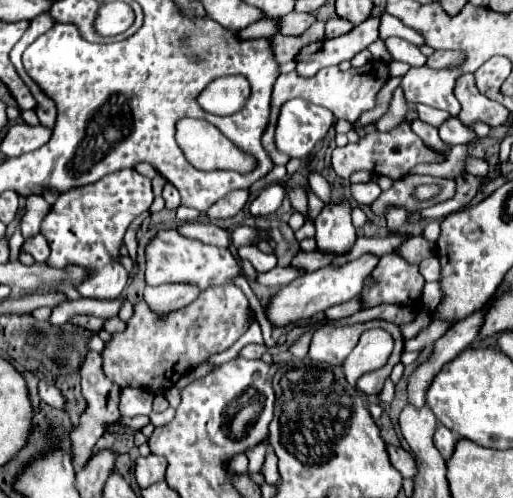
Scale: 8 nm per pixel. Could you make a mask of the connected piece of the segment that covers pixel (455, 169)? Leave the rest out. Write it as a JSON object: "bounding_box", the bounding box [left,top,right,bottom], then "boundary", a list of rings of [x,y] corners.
{"bounding_box":[405,144,469,179],"boundary":[[[469,144],[455,145],[450,150],[449,157],[444,162],[433,164],[419,164],[415,168],[413,168],[413,170],[411,170],[409,174],[406,174],[405,176],[412,174],[420,174],[420,175],[432,175],[440,178],[453,179],[465,171],[465,163],[466,158],[468,156],[468,146]]]}

